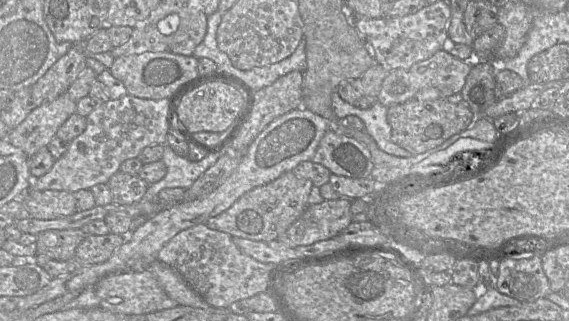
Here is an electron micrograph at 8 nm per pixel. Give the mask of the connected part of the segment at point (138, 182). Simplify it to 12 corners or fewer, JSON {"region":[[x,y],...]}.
{"region":[[118,171],[107,182],[116,205],[139,202],[148,184]]}

